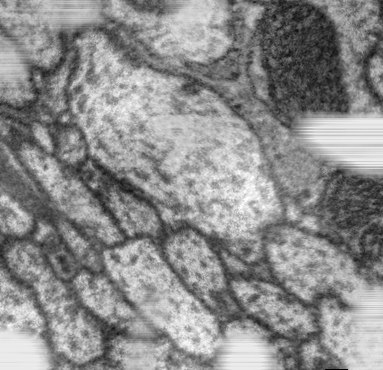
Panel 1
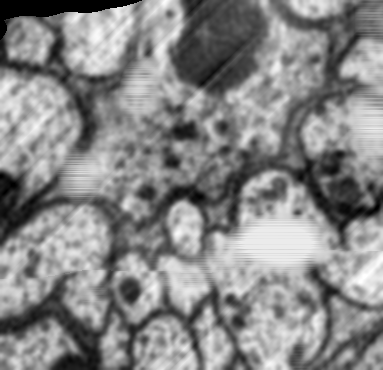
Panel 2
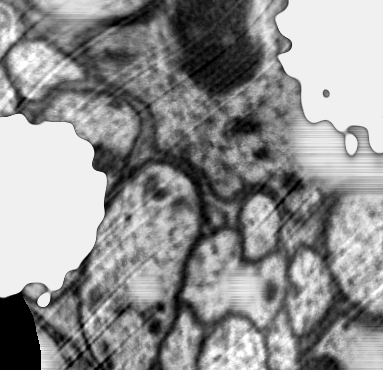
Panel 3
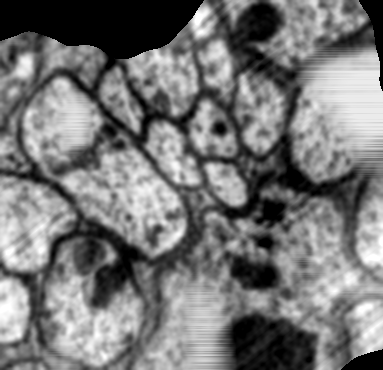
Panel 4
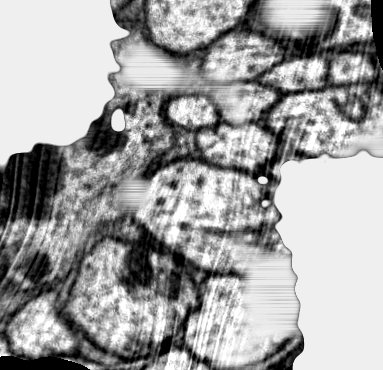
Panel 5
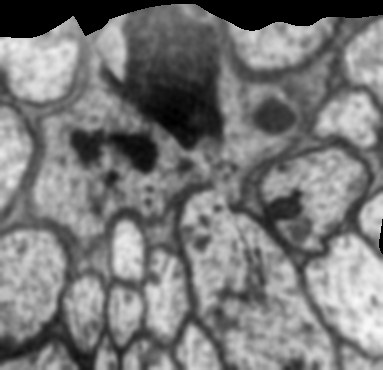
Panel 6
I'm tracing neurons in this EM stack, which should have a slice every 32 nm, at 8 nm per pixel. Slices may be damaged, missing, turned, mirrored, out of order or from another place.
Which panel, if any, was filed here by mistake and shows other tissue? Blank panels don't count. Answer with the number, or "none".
1

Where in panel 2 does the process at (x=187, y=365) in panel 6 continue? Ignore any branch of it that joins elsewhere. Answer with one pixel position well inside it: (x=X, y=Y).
(x=216, y=348)

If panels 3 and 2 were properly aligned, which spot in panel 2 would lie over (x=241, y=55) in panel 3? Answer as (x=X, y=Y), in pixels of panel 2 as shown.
(x=189, y=51)

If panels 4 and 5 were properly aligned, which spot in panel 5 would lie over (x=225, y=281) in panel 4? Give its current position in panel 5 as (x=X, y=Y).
(x=103, y=161)

